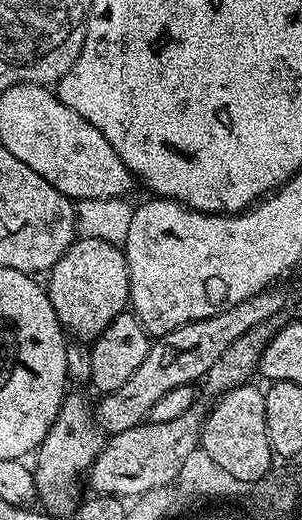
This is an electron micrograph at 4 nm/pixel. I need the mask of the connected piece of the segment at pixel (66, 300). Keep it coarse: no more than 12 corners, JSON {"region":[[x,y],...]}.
{"region":[[75,237],[44,282],[63,331],[93,343],[130,305],[121,245]]}

